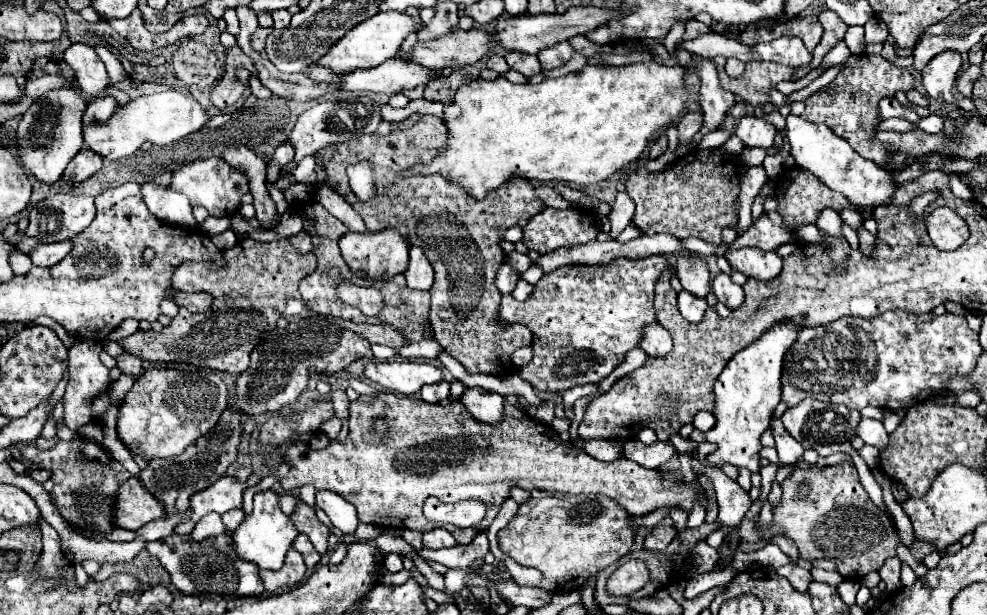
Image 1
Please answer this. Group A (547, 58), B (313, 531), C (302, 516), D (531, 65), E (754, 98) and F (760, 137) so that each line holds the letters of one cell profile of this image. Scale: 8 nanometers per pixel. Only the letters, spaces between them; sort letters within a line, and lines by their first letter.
A
B C
D
E
F

